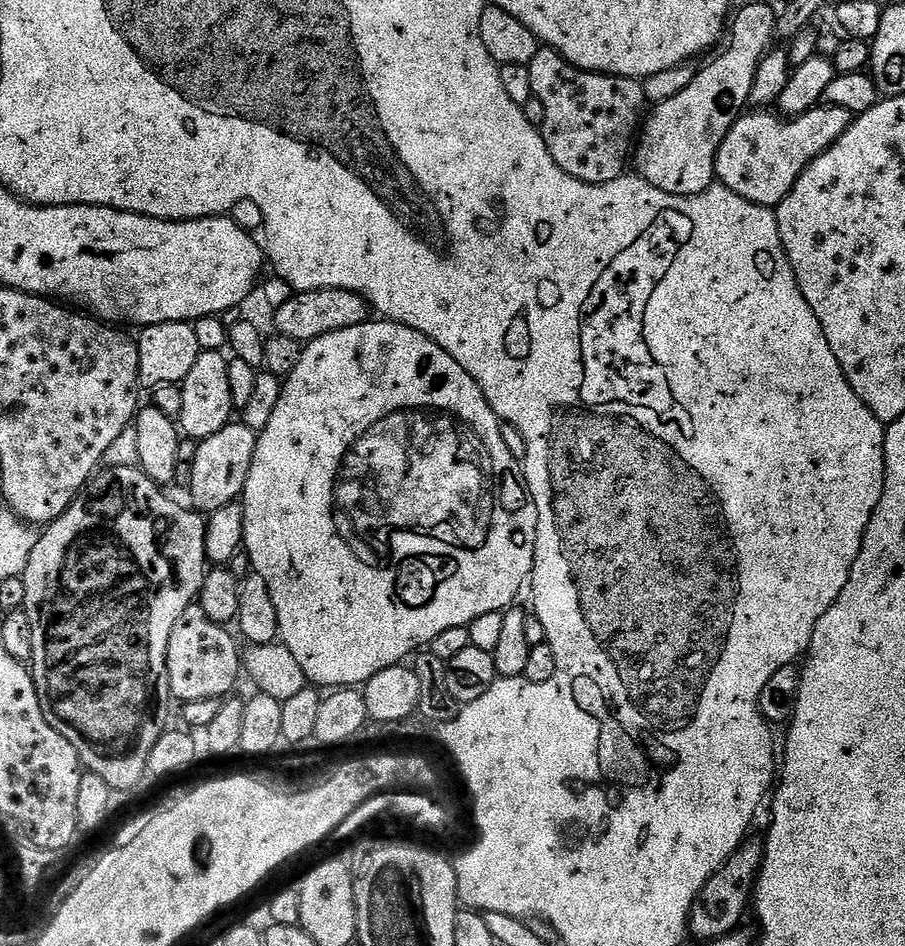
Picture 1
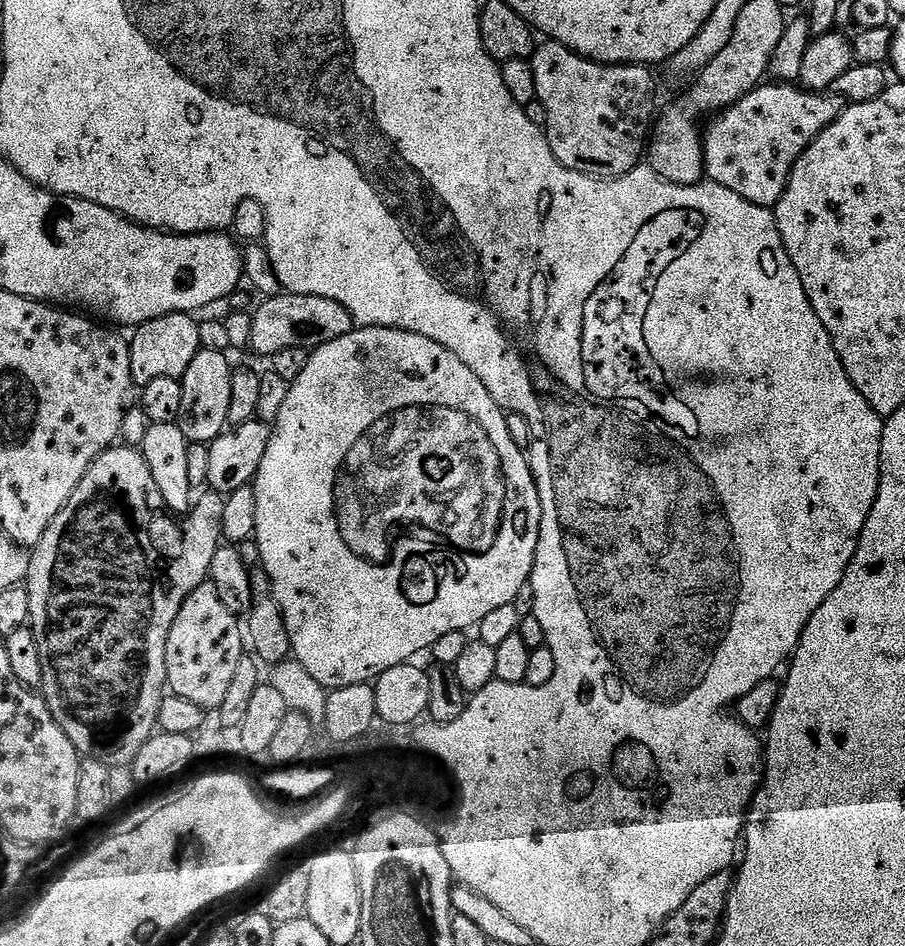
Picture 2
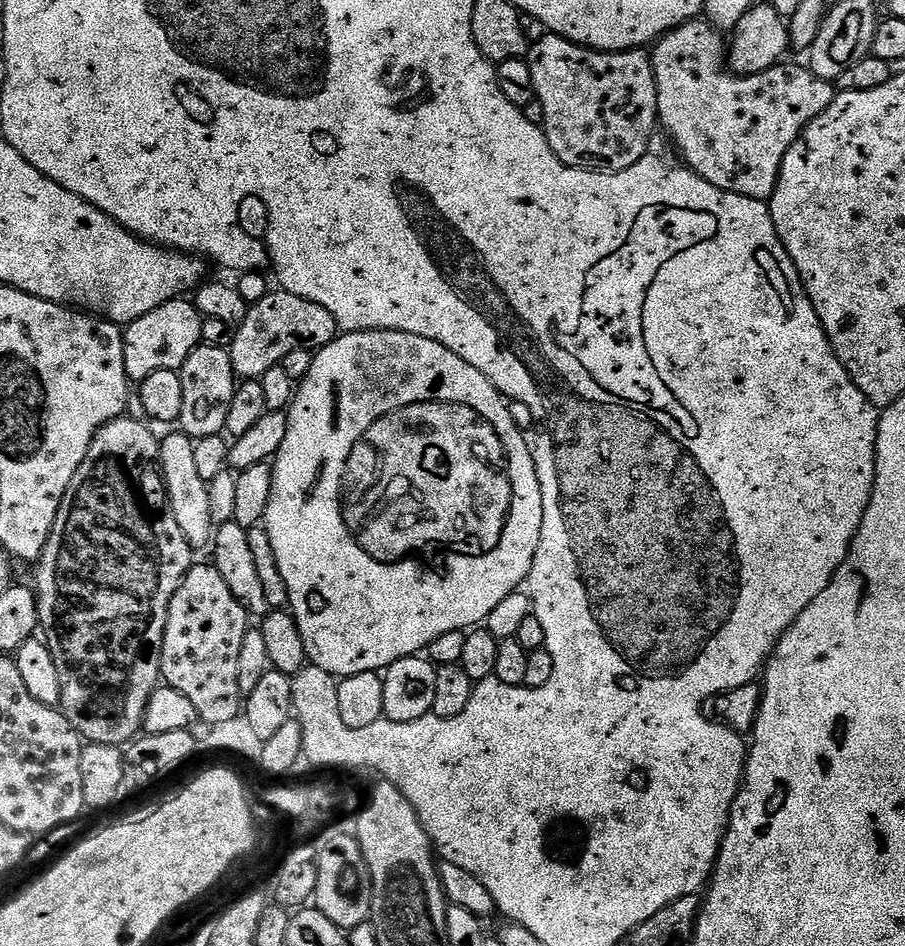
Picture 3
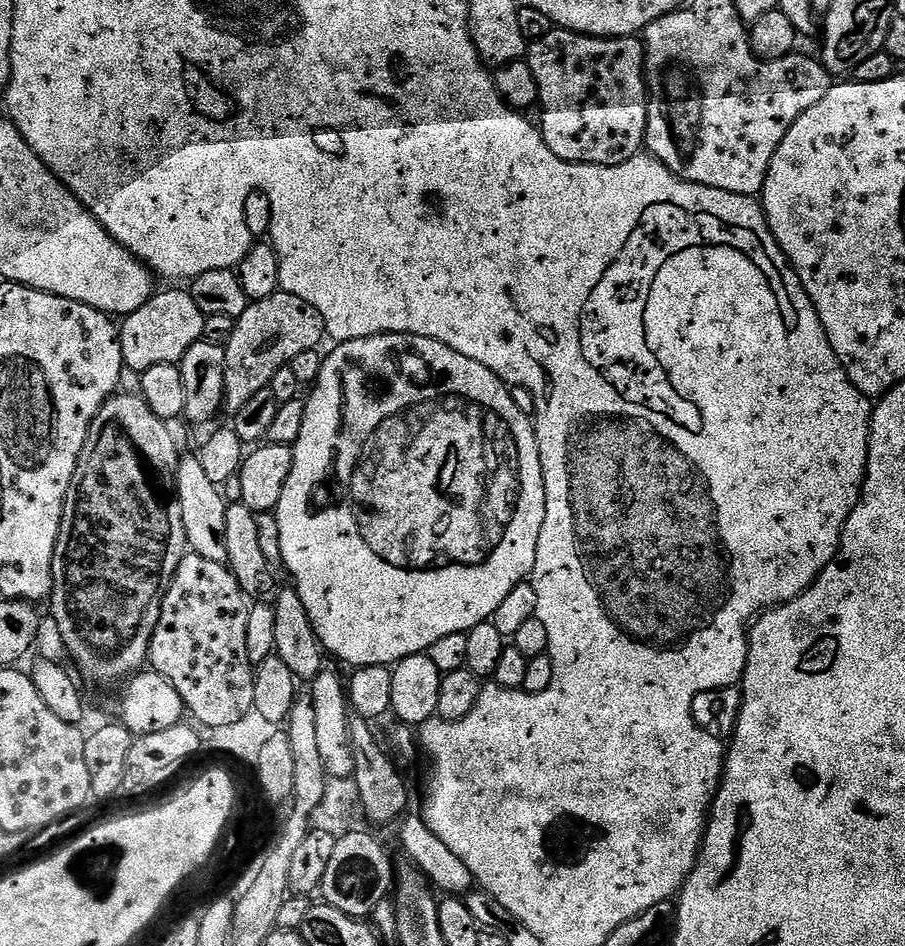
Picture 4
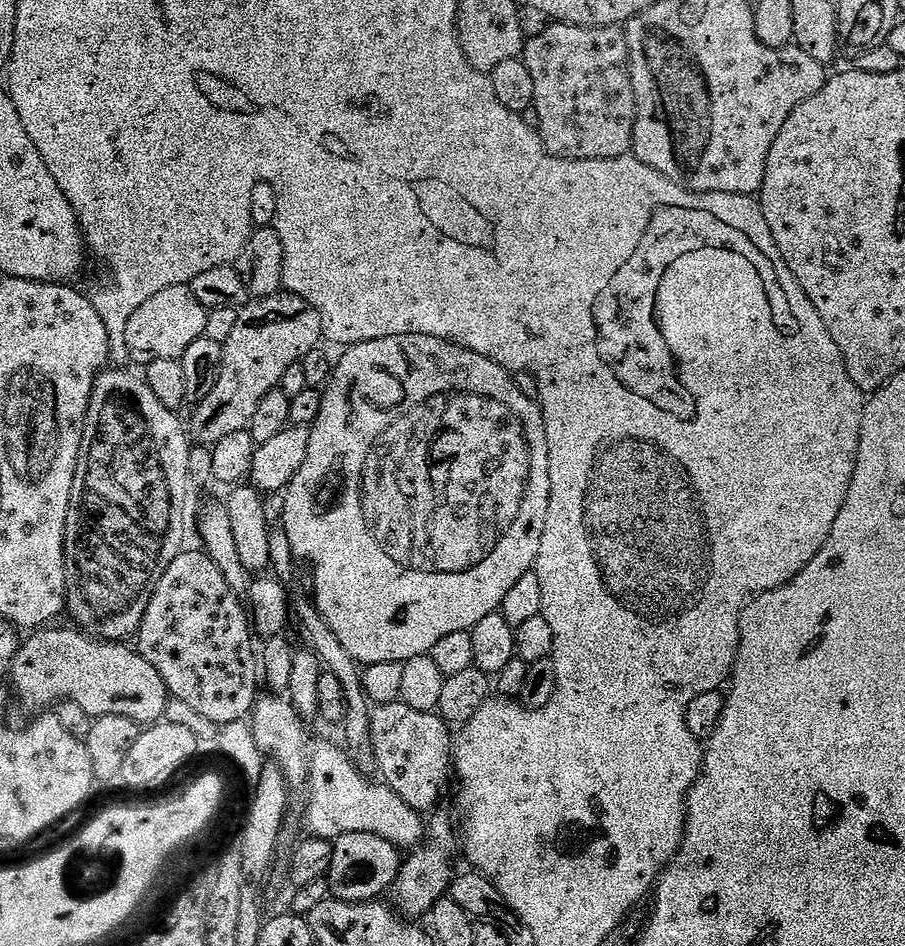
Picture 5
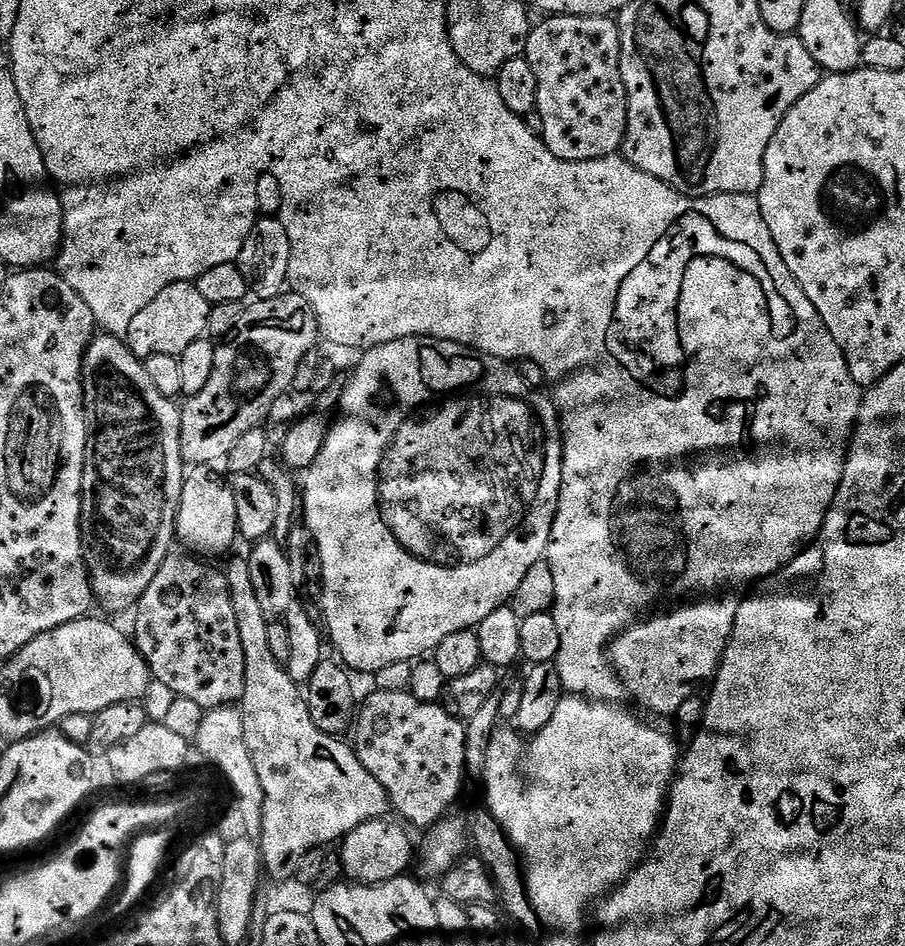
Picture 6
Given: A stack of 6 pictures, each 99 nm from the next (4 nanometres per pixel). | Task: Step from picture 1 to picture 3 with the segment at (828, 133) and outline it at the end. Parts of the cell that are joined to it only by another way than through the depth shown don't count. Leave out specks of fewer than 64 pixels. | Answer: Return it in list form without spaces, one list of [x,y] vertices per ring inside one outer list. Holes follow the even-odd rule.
[[[704,18],[688,20],[672,32],[667,32],[663,38],[656,41],[650,55],[654,78],[656,79],[656,89],[658,90],[658,120],[663,131],[665,128],[668,131],[669,138],[676,143],[676,148],[680,151],[681,158],[684,159],[681,161],[691,168],[697,176],[701,176],[703,180],[710,182],[710,186],[718,186],[718,190],[726,190],[730,194],[742,194],[746,198],[754,198],[755,200],[767,202],[772,199],[782,170],[782,162],[786,158],[790,146],[794,146],[794,142],[798,142],[798,138],[804,133],[806,126],[810,126],[810,122],[814,122],[814,118],[818,118],[818,114],[822,114],[822,110],[826,110],[830,106],[830,102],[834,102],[834,98],[838,94],[838,89],[833,81],[818,78],[818,74],[814,74],[811,67],[804,65],[803,68],[800,64],[781,62],[775,64],[770,70],[759,72],[753,76],[737,75],[730,70],[729,65],[726,63],[725,33]]]

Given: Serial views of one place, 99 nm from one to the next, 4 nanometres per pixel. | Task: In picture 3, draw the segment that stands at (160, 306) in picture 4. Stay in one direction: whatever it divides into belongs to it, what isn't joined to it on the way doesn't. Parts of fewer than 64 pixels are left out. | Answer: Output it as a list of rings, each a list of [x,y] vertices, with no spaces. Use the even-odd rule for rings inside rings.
[[[191,299],[171,300],[158,310],[150,310],[150,314],[142,314],[133,324],[123,329],[124,357],[126,358],[126,374],[129,381],[139,382],[150,378],[157,370],[174,370],[180,368],[190,358],[194,349],[202,343],[202,326],[205,317],[201,316]]]

